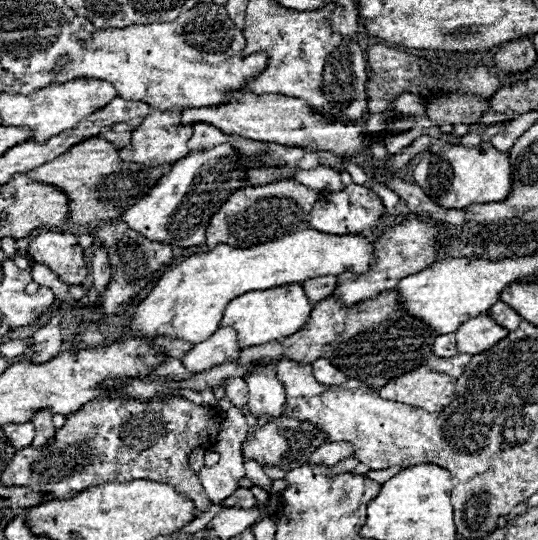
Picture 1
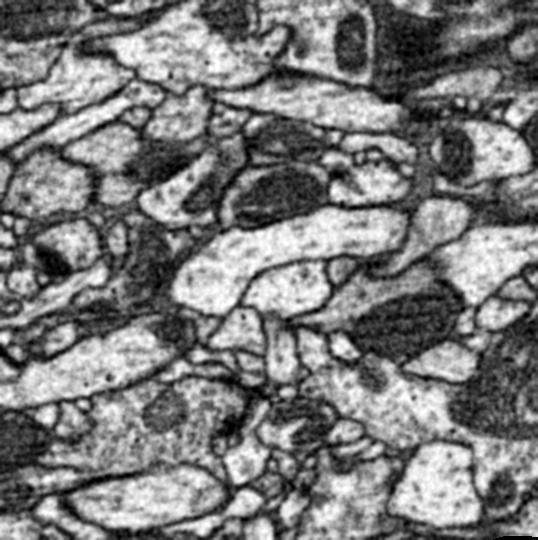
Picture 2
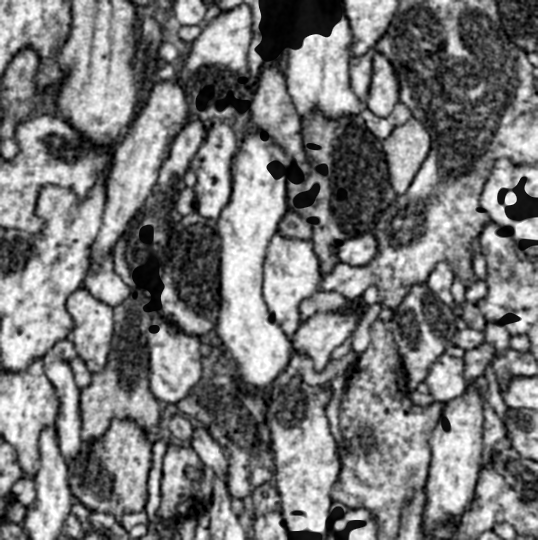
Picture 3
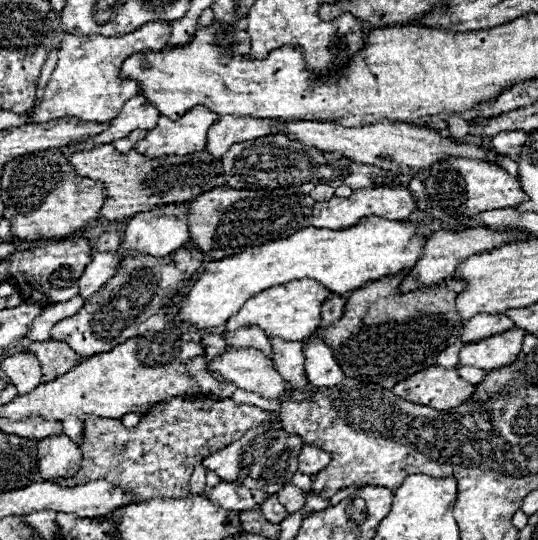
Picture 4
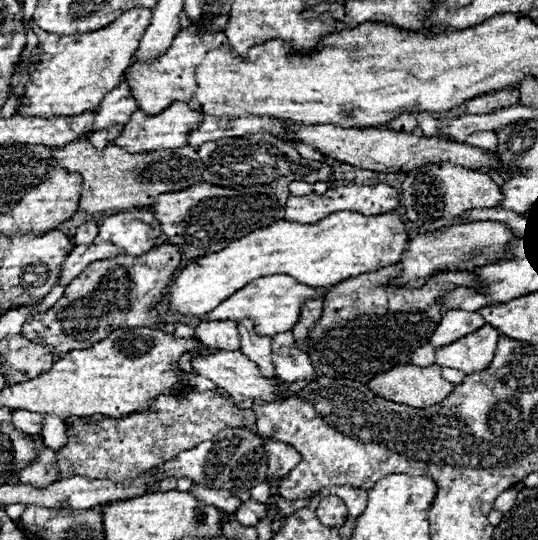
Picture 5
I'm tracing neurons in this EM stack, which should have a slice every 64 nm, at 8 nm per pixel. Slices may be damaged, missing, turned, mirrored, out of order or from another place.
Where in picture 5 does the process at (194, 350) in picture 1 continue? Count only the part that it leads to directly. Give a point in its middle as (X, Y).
(233, 372)

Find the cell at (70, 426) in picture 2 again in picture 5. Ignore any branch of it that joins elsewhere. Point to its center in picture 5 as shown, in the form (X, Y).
(43, 472)

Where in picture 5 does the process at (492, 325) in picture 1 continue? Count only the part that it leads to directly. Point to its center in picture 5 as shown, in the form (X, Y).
(471, 354)

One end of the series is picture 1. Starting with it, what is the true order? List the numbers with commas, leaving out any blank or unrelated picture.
1, 2, 3, 4, 5

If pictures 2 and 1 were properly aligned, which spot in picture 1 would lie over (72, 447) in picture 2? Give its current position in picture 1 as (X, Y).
(51, 465)

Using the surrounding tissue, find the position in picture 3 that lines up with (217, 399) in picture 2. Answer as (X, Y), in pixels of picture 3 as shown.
(371, 386)

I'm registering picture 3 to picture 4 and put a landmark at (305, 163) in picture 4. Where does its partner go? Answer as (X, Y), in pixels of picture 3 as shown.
(155, 209)

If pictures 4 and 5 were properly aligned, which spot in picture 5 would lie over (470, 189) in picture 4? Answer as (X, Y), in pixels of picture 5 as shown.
(444, 186)

